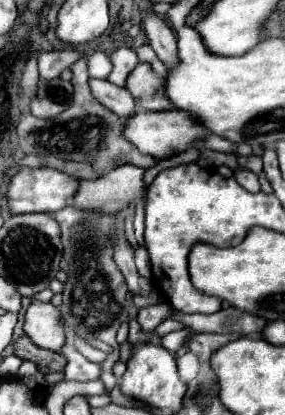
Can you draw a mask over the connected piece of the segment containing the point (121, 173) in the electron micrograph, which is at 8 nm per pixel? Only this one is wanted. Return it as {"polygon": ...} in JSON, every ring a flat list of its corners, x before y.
{"polygon":[[117,166,109,174,97,178,97,180,81,180,81,190,73,198,73,204,77,210,83,212,99,212,99,214,115,214,117,210,125,210,129,200,137,200,143,194,143,168,137,166]]}

